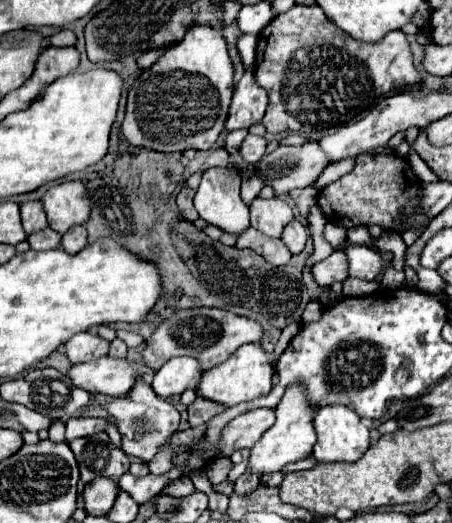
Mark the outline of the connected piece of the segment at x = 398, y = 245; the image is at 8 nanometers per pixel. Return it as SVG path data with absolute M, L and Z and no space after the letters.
M384 230L379 239L373 238L373 242L374 246L380 251L390 251L394 254L392 266L396 270L404 270L404 255L407 248L400 233Z

